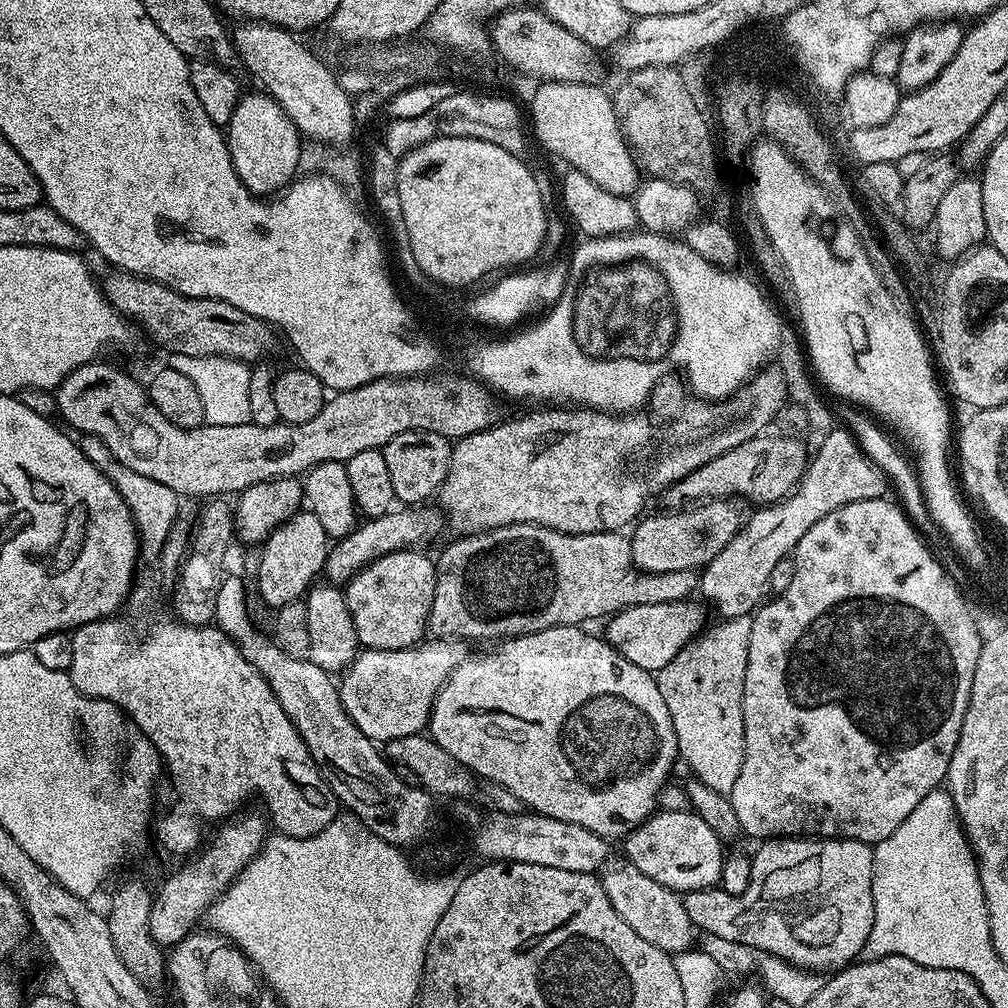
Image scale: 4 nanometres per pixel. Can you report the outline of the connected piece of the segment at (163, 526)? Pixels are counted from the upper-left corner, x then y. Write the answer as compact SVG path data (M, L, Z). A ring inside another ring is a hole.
M81 435L78 443L80 448L86 448L86 454L90 454L90 458L94 458L94 466L98 466L98 470L102 474L106 474L106 478L116 487L118 494L122 494L122 498L132 515L132 521L136 524L139 555L143 559L145 556L146 559L155 561L166 542L168 531L172 529L173 524L178 519L176 493L150 478L142 478L142 474L138 474L122 464L115 463L110 450L98 437Z

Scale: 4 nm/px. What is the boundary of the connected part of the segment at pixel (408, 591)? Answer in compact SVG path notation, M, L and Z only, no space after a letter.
M401 550L378 557L373 564L367 564L356 573L343 589L350 617L354 620L357 638L364 648L402 650L413 648L415 644L425 639L428 615L432 613L434 590L436 589L436 565L431 555L423 556L422 553L414 551L418 550Z

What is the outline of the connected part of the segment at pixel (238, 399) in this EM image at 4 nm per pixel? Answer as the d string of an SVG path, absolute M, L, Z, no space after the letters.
M171 354L166 360L167 367L186 374L198 394L202 397L204 423L214 426L238 426L250 421L249 389L253 369L243 360L229 356L191 356L190 354Z

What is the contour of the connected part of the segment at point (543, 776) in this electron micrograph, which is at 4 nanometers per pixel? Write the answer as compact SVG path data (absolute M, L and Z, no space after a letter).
M563 624L557 628L547 628L541 632L532 632L528 636L513 636L501 643L497 652L488 652L485 656L476 656L473 660L457 663L456 669L448 683L442 686L438 698L432 707L432 716L428 720L427 731L435 743L463 764L469 772L477 777L485 776L485 781L506 786L514 798L520 800L525 809L540 813L562 822L573 823L594 831L609 842L619 841L633 832L644 820L657 811L660 791L669 783L672 767L678 764L680 751L678 738L674 734L674 722L670 722L670 710L666 710L666 698L658 690L658 682L653 673L634 666L607 639L591 636L580 626Z

